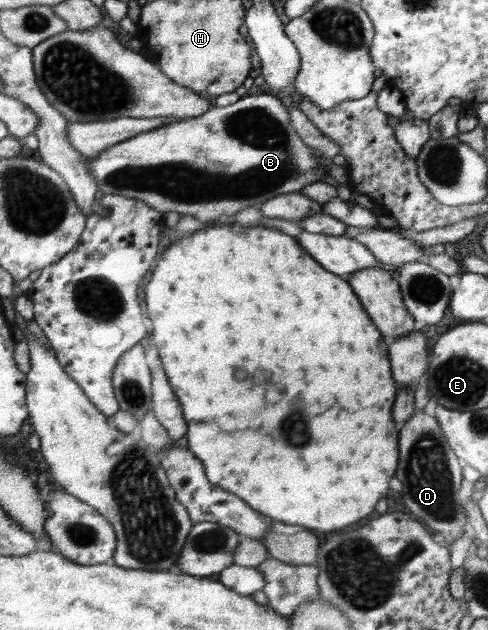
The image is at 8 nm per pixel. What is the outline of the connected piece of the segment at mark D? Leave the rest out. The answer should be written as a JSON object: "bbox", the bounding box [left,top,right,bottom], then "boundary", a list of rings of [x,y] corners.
{"bbox":[396,409,469,549],"boundary":[[[423,409],[400,431],[398,453],[400,463],[396,467],[396,477],[402,481],[402,503],[415,521],[436,531],[440,543],[450,549],[457,539],[469,532],[469,517],[464,511],[464,502],[458,496],[464,466],[450,450],[438,421],[426,415]]]}

